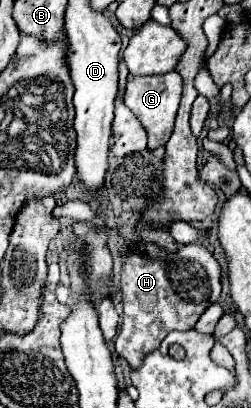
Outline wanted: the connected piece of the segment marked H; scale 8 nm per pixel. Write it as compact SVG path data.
M146 242L138 244L136 252L126 256L122 268L124 314L120 334L116 336L116 352L136 370L144 362L144 356L160 346L168 332L194 328L208 304L220 296L222 270L216 258L200 244L186 244L176 252L166 252Z

